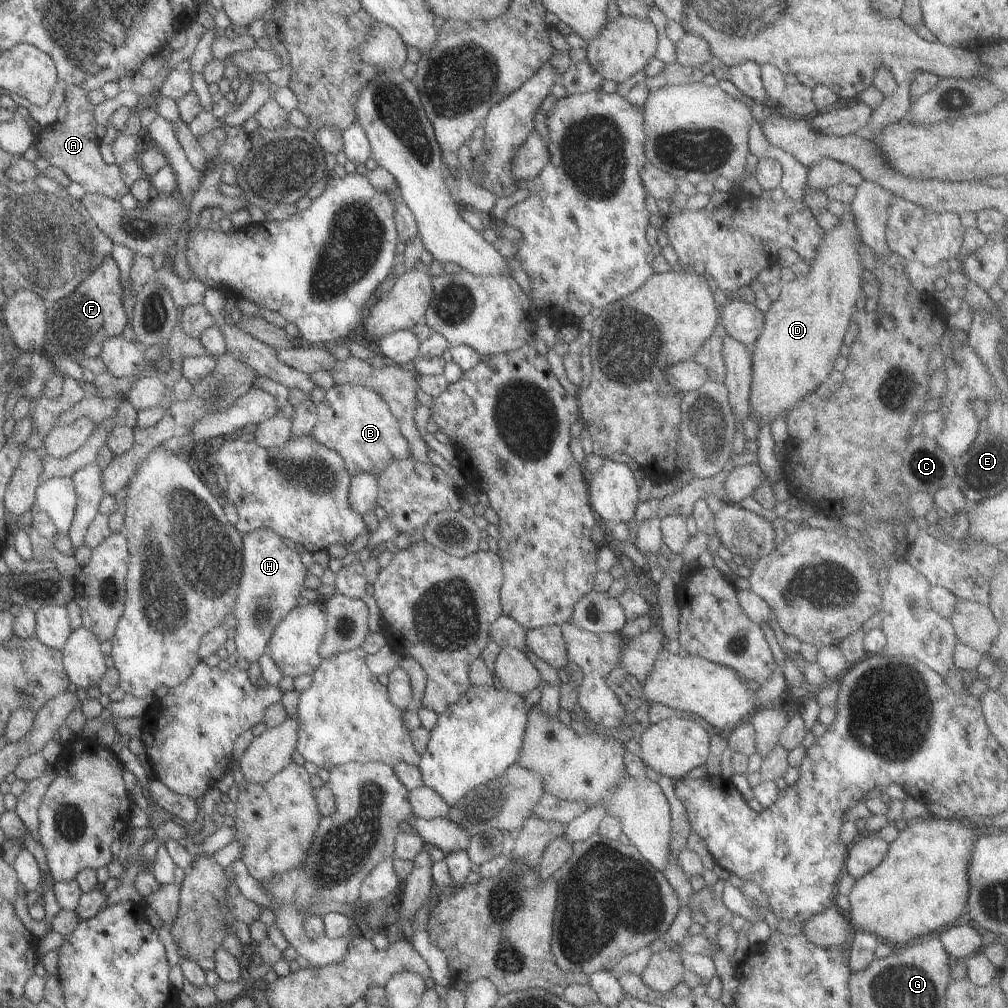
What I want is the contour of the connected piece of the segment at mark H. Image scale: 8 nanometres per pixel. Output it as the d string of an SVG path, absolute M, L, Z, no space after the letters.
M259 528L243 535L241 551L242 570L230 613L236 619L234 656L252 663L266 651L267 642L279 620L297 605L296 599L308 572L300 562L299 551L291 551L281 543L277 534L268 529Z

